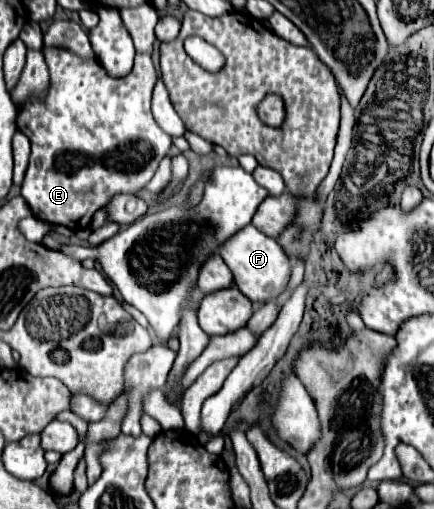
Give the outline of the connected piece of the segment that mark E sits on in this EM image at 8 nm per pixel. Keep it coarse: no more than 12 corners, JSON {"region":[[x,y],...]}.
{"region":[[44,48],[22,196],[76,232],[140,192],[172,138],[158,74]]}

